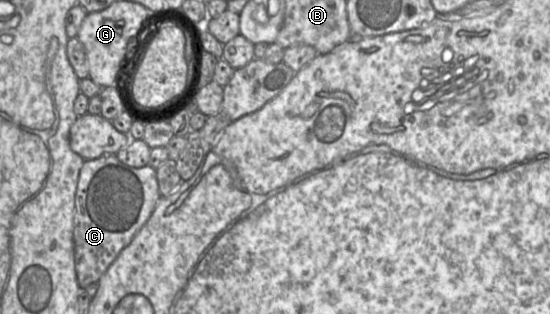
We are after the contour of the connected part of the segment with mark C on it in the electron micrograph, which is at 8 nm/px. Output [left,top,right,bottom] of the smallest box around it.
[73,154,160,288]

